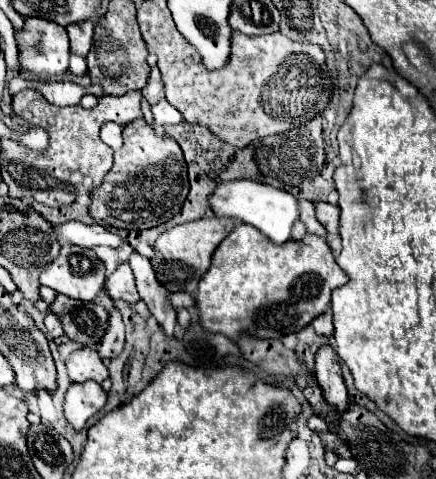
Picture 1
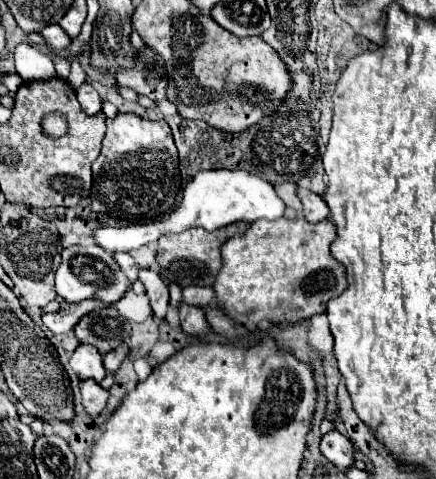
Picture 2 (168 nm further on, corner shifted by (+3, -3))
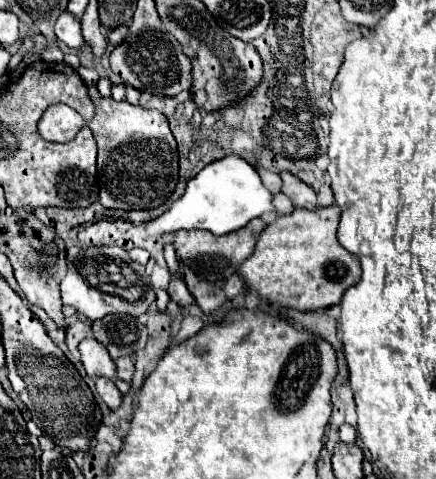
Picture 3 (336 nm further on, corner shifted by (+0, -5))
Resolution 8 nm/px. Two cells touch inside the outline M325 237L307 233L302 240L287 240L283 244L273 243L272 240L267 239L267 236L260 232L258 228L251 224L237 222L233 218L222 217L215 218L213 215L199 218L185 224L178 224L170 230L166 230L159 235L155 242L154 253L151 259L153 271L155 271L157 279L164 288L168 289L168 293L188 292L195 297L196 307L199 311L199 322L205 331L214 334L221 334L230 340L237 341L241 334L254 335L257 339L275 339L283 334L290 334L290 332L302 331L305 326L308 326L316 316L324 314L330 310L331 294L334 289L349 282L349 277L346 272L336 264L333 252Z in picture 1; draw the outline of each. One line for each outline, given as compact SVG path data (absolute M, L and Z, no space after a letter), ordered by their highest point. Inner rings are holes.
M207 215L185 224L178 224L161 233L155 242L155 255L151 259L159 283L168 289L169 294L188 292L193 296L197 295L198 283L208 272L214 251L222 240L229 236L237 223L233 218Z
M238 222L229 236L226 236L214 251L214 255L211 258L211 266L208 272L206 272L206 275L200 279L200 283L198 283L197 295L194 297L196 307L199 311L201 327L204 327L205 331L221 334L233 341L239 340L241 334L254 335L257 339L275 339L280 337L280 335L290 334L290 332L299 333L299 331L302 331L305 326L308 326L316 316L320 316L320 314L324 314L324 312L330 310L332 291L349 282L349 277L346 272L336 264L332 249L328 245L325 237L310 233L307 233L302 240L290 239L287 240L287 242L283 242L283 244L276 244L273 243L272 240L267 239L267 236L260 232L258 228L253 227L251 224Z

